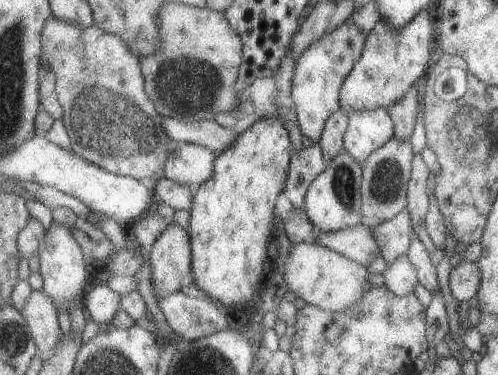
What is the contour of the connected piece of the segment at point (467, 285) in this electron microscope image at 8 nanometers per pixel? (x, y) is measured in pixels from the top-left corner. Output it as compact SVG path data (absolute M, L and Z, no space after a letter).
M462 259L460 264L451 271L449 285L456 300L474 303L482 286L482 270L478 262Z

